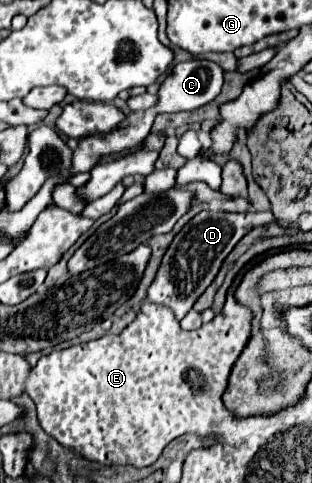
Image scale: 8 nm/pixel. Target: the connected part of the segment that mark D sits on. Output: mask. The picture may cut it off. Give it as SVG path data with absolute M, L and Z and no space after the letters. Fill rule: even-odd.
M200 212L196 214L178 234L176 238L172 240L172 244L168 246L164 258L162 258L162 264L156 272L156 278L154 282L150 284L148 292L146 292L146 298L148 302L154 302L154 304L162 304L162 306L168 306L174 314L176 314L176 320L182 320L190 308L194 306L194 302L202 296L202 292L212 284L212 280L216 278L224 258L232 252L232 248L240 242L242 236L246 236L252 228L258 228L258 226L270 226L274 224L276 218L272 216L272 212L242 212L242 214L228 214L228 212Z

